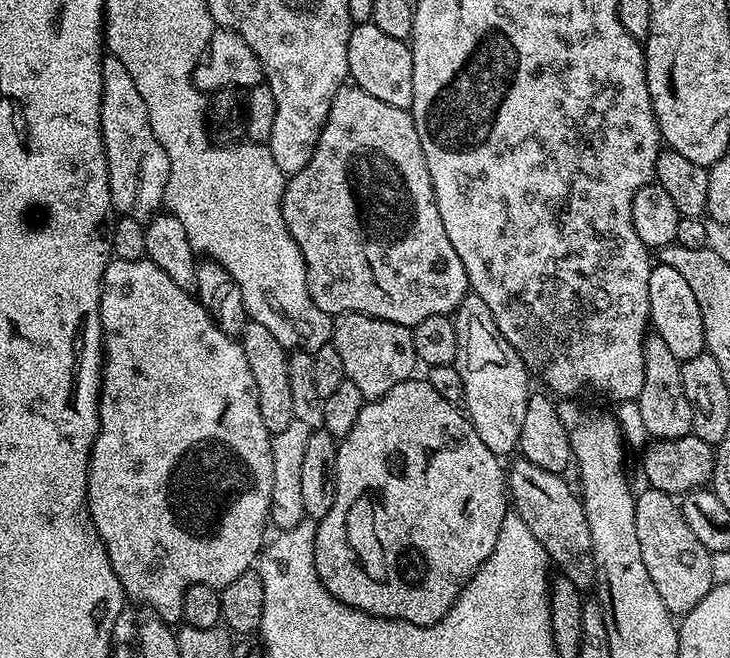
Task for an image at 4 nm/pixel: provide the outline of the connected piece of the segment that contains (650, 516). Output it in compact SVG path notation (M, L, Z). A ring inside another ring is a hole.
M645 487L643 491L636 496L636 525L642 562L646 562L646 574L650 574L650 582L654 582L658 598L662 598L662 606L666 606L673 617L680 618L694 610L694 606L698 606L714 587L712 553L694 538L673 497L657 488Z

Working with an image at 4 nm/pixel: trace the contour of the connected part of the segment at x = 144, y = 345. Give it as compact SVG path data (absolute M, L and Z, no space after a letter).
M109 259L106 270L104 271L104 285L100 295L100 325L104 342L102 345L102 375L100 378L100 433L92 444L92 456L88 460L88 509L92 515L94 526L106 546L106 554L110 558L110 566L114 574L118 574L118 582L124 587L125 597L129 601L137 600L140 604L148 607L147 611L156 616L165 624L175 625L175 620L179 621L182 617L182 598L186 590L195 584L210 586L211 588L223 589L228 583L234 582L244 571L251 569L257 563L258 557L265 547L264 524L269 523L268 511L270 510L270 494L274 491L274 454L272 453L272 437L266 430L266 422L262 422L262 413L258 410L258 390L254 386L254 374L250 374L250 366L246 362L244 347L240 345L239 339L225 334L212 318L212 313L208 311L203 303L196 301L197 297L193 293L182 290L182 286L177 286L172 279L168 277L163 270L158 270L154 262L150 259L143 260L117 260Z

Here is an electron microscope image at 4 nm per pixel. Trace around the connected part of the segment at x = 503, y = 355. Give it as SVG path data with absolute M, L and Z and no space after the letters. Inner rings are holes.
M474 294L465 296L456 308L454 319L458 334L455 367L461 375L462 390L465 391L462 404L466 415L472 421L474 430L478 430L478 438L486 442L486 450L501 458L511 457L520 446L522 421L530 395L528 367L522 362L518 350L506 342L498 330L498 322L494 322L494 314L490 314L490 306L486 306L482 298Z

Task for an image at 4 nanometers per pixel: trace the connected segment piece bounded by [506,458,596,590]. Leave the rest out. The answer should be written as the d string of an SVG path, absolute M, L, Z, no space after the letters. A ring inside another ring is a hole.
M523 458L513 459L512 462L512 468L510 464L506 472L506 488L514 501L514 510L522 522L530 526L534 538L542 542L549 561L560 567L559 575L574 582L578 589L591 589L596 582L596 560L592 556L590 526L586 522L581 497L574 491L573 485L571 488L564 481L563 475L542 470L542 466L534 466L534 462Z

